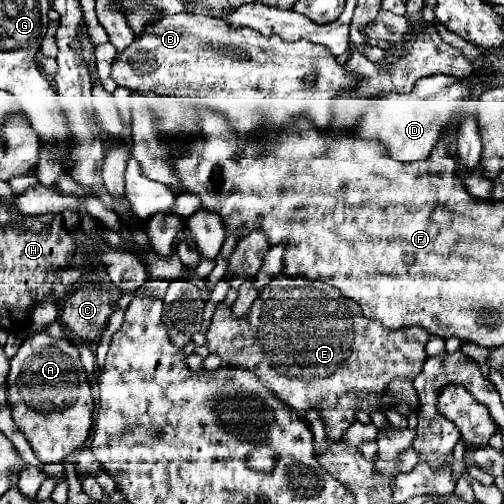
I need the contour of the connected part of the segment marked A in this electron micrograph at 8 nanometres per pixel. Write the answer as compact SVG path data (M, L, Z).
M46 332L34 334L34 338L28 338L12 358L8 382L12 418L38 460L62 462L84 444L92 428L94 402L78 348L72 342L50 338Z

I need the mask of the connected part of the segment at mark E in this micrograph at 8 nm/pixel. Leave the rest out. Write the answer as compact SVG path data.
M282 274L260 290L248 316L232 318L231 307L224 302L218 303L206 332L206 348L210 354L218 354L222 358L222 366L252 370L264 388L288 408L296 410L300 418L304 418L310 408L316 408L322 416L320 420L324 420L326 438L332 442L340 440L346 426L356 420L358 410L364 410L366 414L382 410L380 398L386 394L394 378L414 380L420 374L426 360L424 346L428 340L430 334L422 328L400 328L392 332L382 324L376 324L376 320L368 320L362 316L356 302L340 296L340 292L328 284L286 278Z

